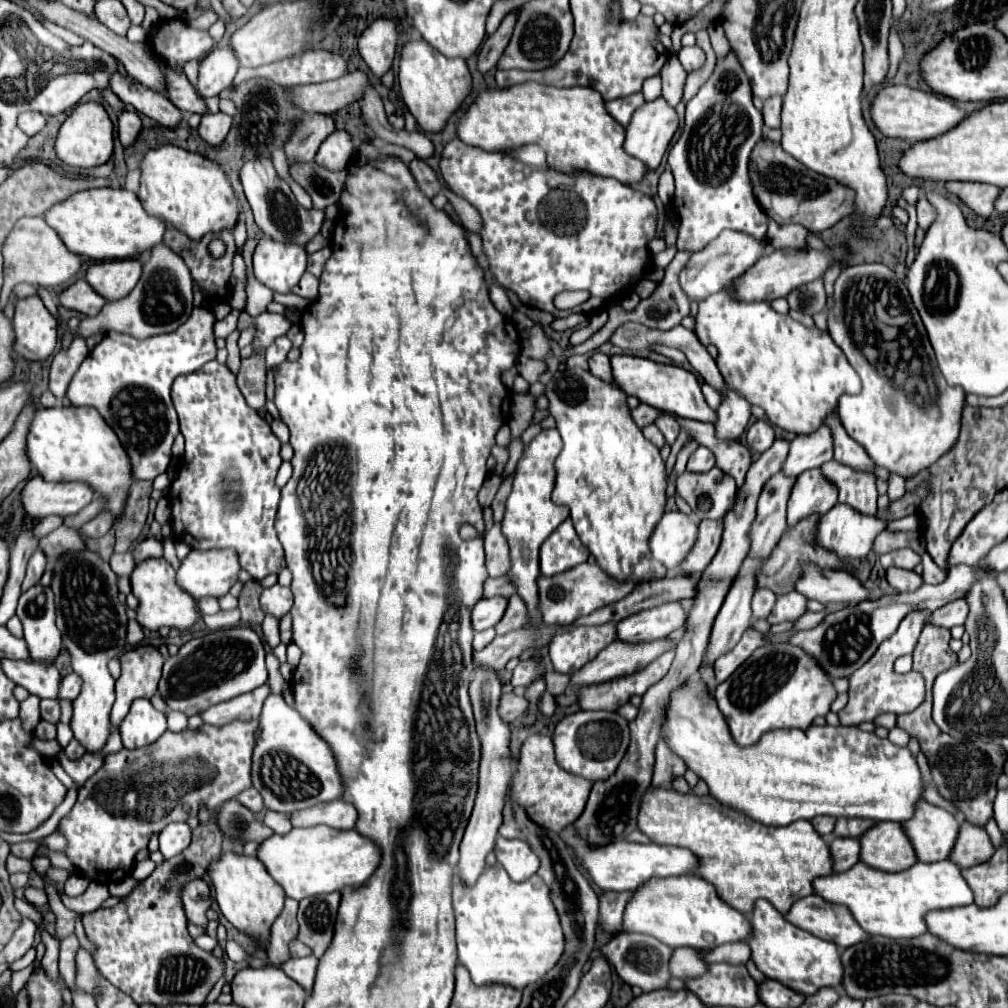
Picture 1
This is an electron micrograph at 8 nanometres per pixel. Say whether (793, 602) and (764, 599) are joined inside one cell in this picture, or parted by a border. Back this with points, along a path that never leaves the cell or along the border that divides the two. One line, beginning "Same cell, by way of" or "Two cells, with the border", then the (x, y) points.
Two cells, with the border (767, 620), (767, 618), (771, 615), (773, 608), (775, 607), (778, 597)

